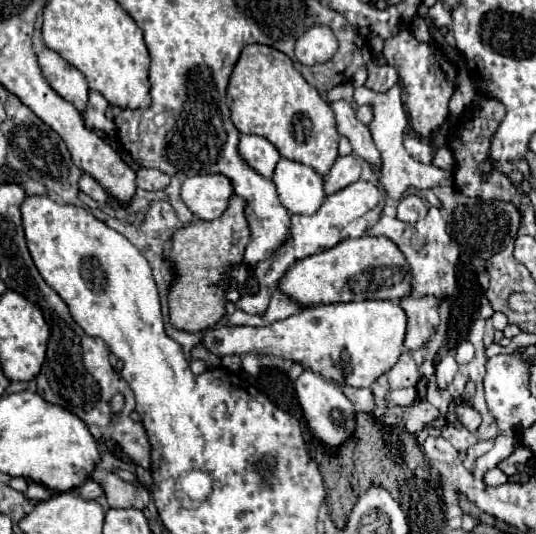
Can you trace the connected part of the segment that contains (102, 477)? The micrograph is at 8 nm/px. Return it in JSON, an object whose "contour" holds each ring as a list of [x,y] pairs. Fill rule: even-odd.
{"contour":[[[97,468],[93,472],[93,480],[103,484],[105,496],[107,496],[111,508],[139,508],[139,510],[143,510],[151,500],[151,494],[147,488],[129,484],[129,482],[121,480],[117,474],[105,472],[103,468]]]}

